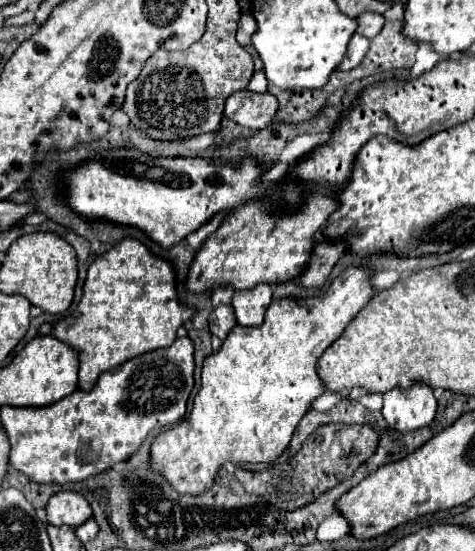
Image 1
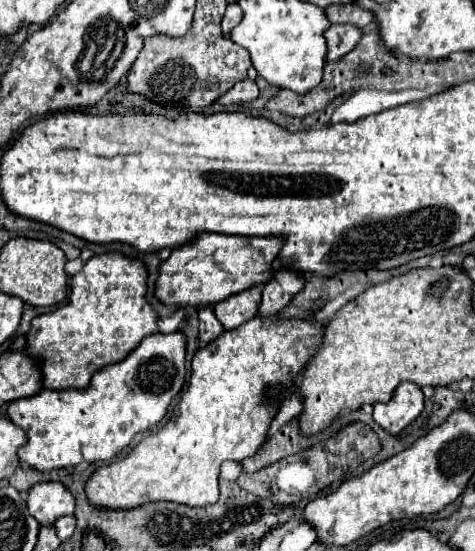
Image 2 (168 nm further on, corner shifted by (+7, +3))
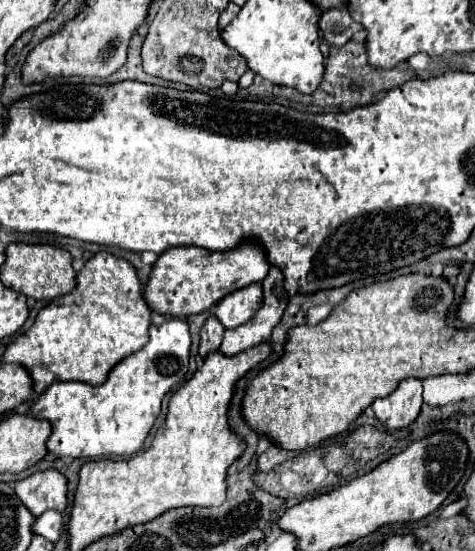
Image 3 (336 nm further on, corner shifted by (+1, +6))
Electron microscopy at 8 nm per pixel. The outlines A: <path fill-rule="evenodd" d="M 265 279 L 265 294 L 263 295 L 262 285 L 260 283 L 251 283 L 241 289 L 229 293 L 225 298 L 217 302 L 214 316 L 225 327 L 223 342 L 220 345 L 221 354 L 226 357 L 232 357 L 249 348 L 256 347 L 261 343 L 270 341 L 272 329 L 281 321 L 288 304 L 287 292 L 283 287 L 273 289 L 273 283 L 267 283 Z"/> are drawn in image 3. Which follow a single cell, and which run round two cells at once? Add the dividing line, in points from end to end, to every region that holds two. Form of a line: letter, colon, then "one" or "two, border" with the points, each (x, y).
A: two, border (263, 295), (259, 308), (247, 321), (235, 328), (225, 330)

